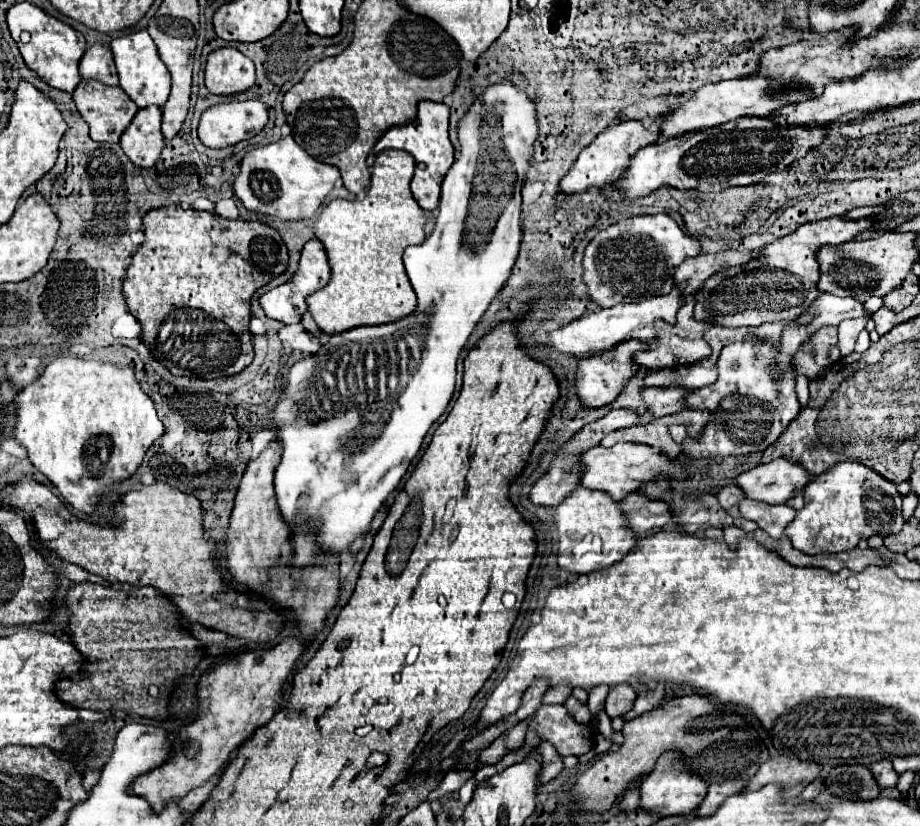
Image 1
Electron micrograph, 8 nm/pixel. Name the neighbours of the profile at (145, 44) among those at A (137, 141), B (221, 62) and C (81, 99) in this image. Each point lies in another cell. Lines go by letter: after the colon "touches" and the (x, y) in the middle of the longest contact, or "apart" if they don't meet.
A: touches (150, 106)
B: apart
C: touches (129, 96)

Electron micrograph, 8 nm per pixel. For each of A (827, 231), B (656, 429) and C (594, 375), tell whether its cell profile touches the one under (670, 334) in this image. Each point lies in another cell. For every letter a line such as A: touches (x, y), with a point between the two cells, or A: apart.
A: touches (699, 319)
B: apart
C: touches (640, 352)

